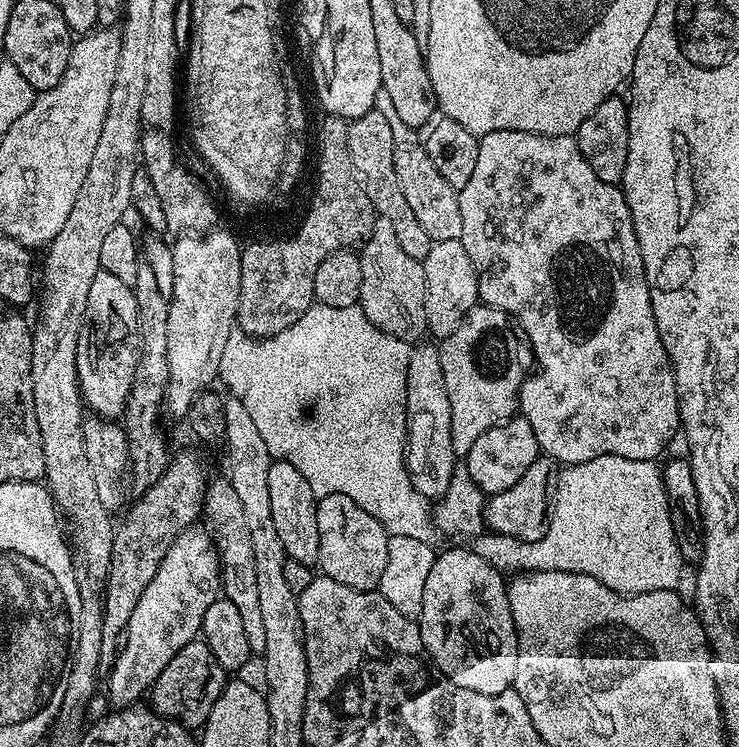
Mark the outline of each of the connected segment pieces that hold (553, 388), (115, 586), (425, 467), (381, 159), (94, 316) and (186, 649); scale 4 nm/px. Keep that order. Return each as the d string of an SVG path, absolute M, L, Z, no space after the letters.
M494 130L479 137L479 141L478 162L470 174L470 182L466 182L466 186L458 190L462 210L462 234L459 240L462 246L466 246L470 262L474 262L479 303L489 304L491 308L502 310L513 317L531 347L536 369L520 387L518 412L526 418L526 422L530 422L534 438L538 438L541 453L560 466L588 462L599 455L651 461L663 457L668 443L681 431L680 399L676 393L672 363L668 361L662 338L658 334L658 326L654 322L642 254L623 191L615 184L602 182L602 178L598 178L598 174L590 170L590 162L582 158L582 150L578 150L572 136L543 136L522 130Z
M180 452L171 457L163 474L150 488L143 489L140 501L128 512L124 525L115 529L116 537L108 567L108 577L102 582L102 648L101 665L111 665L117 651L118 641L128 627L130 614L142 598L142 590L150 586L150 578L158 574L166 550L185 530L201 519L204 507L204 492L208 489L210 475L204 469L196 452Z
M417 343L408 354L408 439L404 442L404 465L408 471L408 483L416 487L425 500L436 502L450 486L458 457L450 438L450 398L446 394L446 378L442 378L440 348L424 343Z
M375 110L362 114L348 125L348 141L350 142L350 162L354 162L356 176L360 185L366 190L377 216L387 218L394 225L394 234L398 234L398 242L405 254L410 258L423 261L430 254L430 246L434 241L426 230L422 230L418 218L414 218L414 210L410 210L410 202L400 189L398 174L394 174L394 154L396 143L390 130L388 120Z
M100 271L94 274L94 282L90 282L84 327L80 330L76 355L80 395L89 413L101 418L123 417L134 386L139 357L138 306L132 286L114 278L114 274Z
M197 638L182 646L182 650L170 658L166 670L158 674L150 689L150 704L161 716L179 720L185 728L196 730L210 718L210 710L214 710L214 702L218 702L225 683L226 673L218 658L210 654L210 646L203 639Z

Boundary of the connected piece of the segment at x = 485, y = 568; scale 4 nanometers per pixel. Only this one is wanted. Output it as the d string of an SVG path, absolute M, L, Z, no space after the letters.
M468 546L448 548L437 555L434 566L430 566L430 575L426 578L418 623L427 659L450 682L466 690L478 690L478 694L491 696L512 688L514 670L518 670L518 642L510 614L506 576L503 571L472 553Z

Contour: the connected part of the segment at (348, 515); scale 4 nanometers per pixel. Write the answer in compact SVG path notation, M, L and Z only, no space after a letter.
M326 494L316 502L318 510L318 568L321 573L334 582L342 582L342 586L350 586L350 590L375 592L379 589L382 570L386 570L388 557L388 531L381 526L374 514L366 514L358 502L346 498L346 494Z

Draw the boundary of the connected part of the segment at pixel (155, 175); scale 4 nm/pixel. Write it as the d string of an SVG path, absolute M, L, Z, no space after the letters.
M148 130L140 137L140 155L142 171L150 174L150 182L154 182L159 201L162 202L163 213L169 229L208 230L216 220L216 204L212 196L200 185L200 180L192 172L187 172L176 157L176 148L164 130Z

